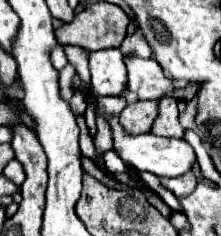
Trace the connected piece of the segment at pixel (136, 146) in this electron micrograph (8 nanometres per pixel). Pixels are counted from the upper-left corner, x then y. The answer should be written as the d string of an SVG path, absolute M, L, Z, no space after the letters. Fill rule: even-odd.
M105 113L105 119L107 119L107 123L111 127L111 133L113 133L113 151L123 159L125 165L135 167L137 171L149 171L157 177L177 177L177 175L183 175L187 171L191 171L191 165L195 161L195 153L193 153L193 149L187 141L171 139L171 137L155 137L153 133L129 135L119 125L117 115L107 115Z

